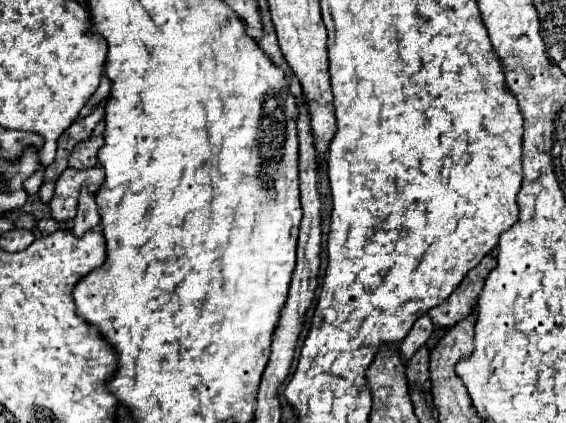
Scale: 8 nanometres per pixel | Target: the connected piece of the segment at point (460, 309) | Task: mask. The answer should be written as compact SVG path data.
M496 253L486 255L486 259L482 259L482 263L478 267L474 267L474 271L470 271L470 275L466 275L464 283L454 291L454 295L450 295L450 299L446 299L446 303L434 307L428 311L428 315L432 317L434 325L438 327L450 327L456 325L458 321L466 319L468 313L474 311L478 295L484 287L484 281L488 277L488 273L496 267Z

